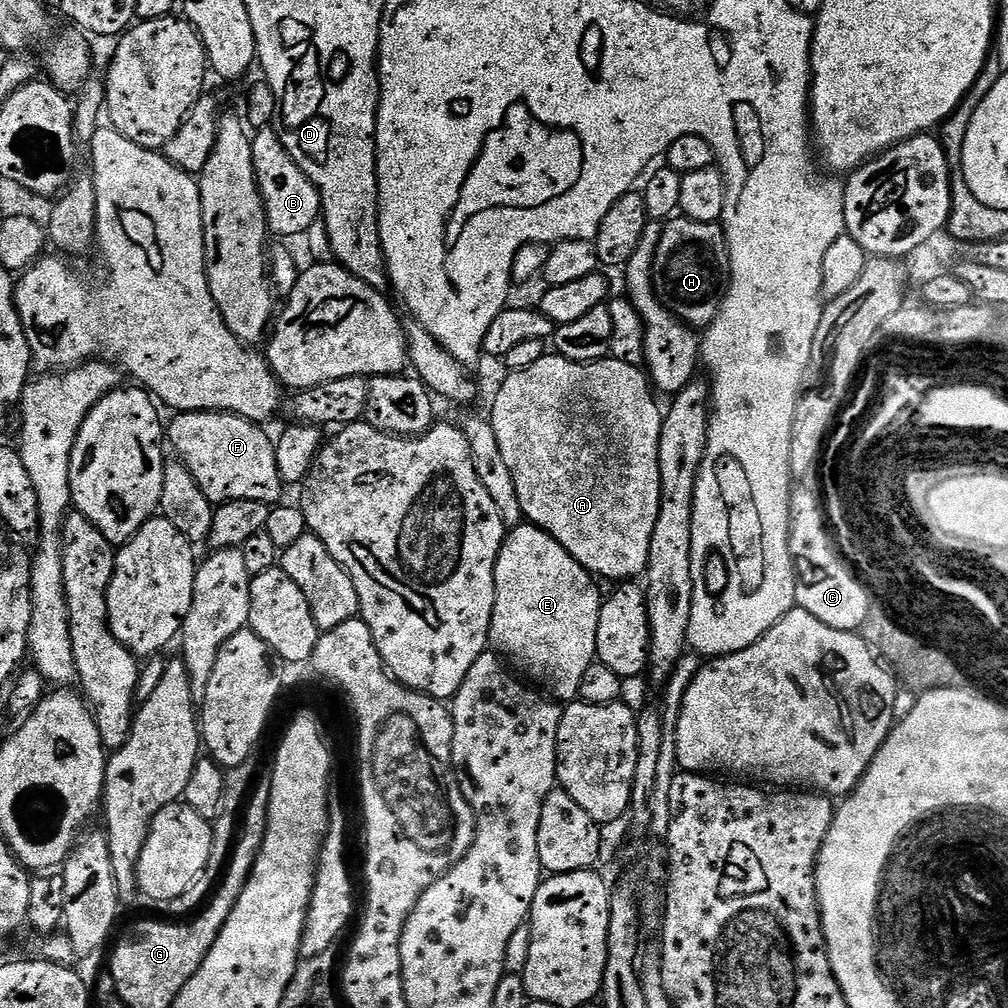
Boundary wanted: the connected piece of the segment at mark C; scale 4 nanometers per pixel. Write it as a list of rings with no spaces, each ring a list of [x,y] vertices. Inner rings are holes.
[[[793,487],[790,506],[792,517],[788,545],[802,577],[802,582],[796,585],[797,605],[834,630],[856,632],[863,629],[870,607],[870,592],[861,577],[846,563],[835,539],[830,535],[821,493],[817,489],[815,492],[812,488]]]

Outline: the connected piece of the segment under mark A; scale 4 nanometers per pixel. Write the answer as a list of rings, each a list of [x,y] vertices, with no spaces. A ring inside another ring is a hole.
[[[546,354],[534,362],[534,366],[517,368],[507,373],[509,376],[500,384],[496,392],[496,401],[492,404],[490,423],[494,438],[498,438],[498,447],[502,450],[502,459],[514,478],[514,490],[518,490],[518,502],[521,513],[527,523],[536,525],[548,532],[578,561],[593,577],[605,576],[612,582],[628,582],[648,567],[650,538],[654,538],[654,522],[658,522],[658,506],[662,494],[660,481],[660,439],[665,413],[656,405],[653,385],[645,369],[635,364],[618,362],[611,358],[595,360],[593,364],[579,364],[559,354]]]

